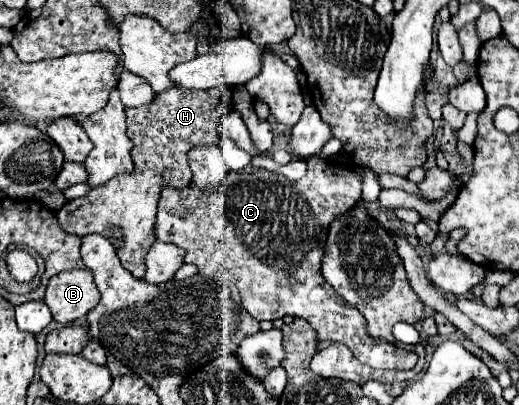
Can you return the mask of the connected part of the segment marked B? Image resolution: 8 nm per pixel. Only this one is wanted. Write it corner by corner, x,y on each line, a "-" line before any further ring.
79,268
53,276
47,284
45,302
51,308
53,320
59,324
69,324
85,316
99,302
93,272
89,268

